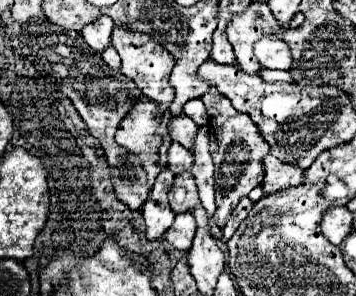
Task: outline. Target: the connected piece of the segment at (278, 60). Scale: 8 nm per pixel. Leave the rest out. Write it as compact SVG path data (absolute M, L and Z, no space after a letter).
M262 36L262 40L254 44L254 54L258 56L258 62L264 68L290 70L292 66L290 48L278 36Z

